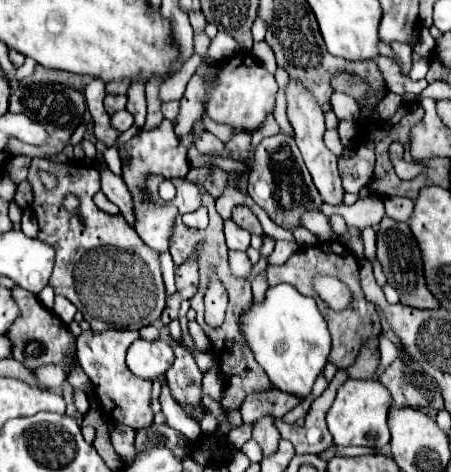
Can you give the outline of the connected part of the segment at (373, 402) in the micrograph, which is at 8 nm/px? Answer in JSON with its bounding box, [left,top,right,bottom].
[326,380,390,448]

